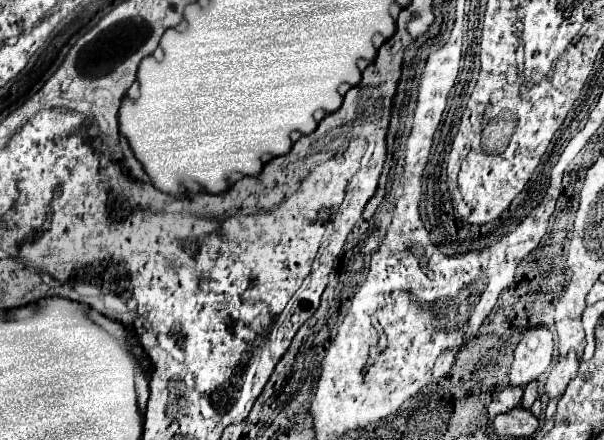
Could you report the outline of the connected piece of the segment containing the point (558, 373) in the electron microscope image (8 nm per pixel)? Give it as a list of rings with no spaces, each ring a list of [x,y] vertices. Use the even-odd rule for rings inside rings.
[[[569,352],[565,358],[559,358],[559,362],[553,366],[545,382],[545,392],[549,398],[559,398],[565,392],[571,378],[577,376],[577,366],[579,366],[579,360],[575,352]]]

